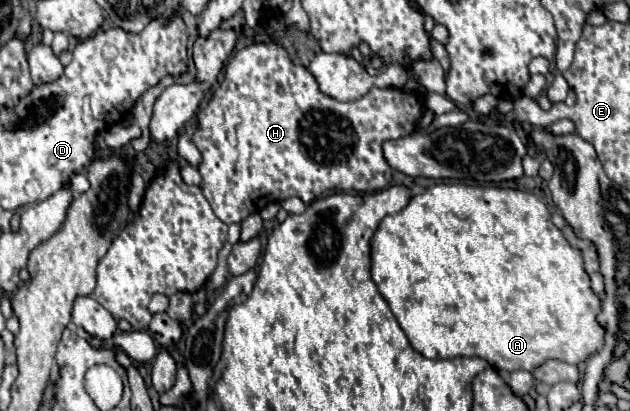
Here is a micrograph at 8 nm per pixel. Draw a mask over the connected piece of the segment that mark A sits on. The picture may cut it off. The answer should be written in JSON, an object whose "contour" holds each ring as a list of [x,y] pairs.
{"contour":[[[460,181],[438,182],[426,188],[422,194],[410,198],[408,206],[400,212],[386,216],[370,238],[372,248],[372,280],[378,286],[378,292],[388,302],[392,314],[396,316],[400,328],[406,332],[414,350],[418,350],[426,358],[458,358],[458,356],[478,356],[484,358],[490,366],[498,370],[528,370],[532,372],[548,358],[556,358],[568,364],[580,364],[590,354],[602,348],[604,330],[596,322],[596,314],[600,312],[600,298],[590,288],[590,278],[582,264],[580,250],[572,248],[562,232],[550,222],[550,212],[546,204],[542,204],[534,194],[498,187],[494,184],[482,186],[466,186]]]}

